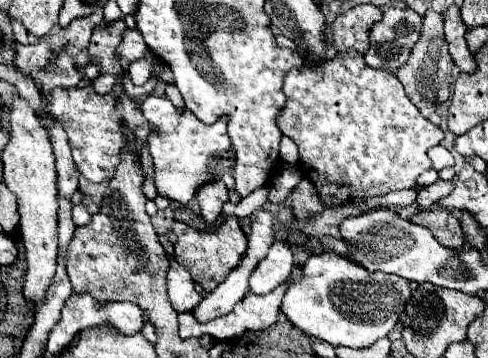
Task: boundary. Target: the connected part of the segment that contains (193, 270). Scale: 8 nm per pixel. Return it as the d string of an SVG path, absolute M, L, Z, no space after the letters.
M227 217L227 221L211 233L191 229L189 225L185 225L181 221L175 221L173 223L173 233L177 235L175 259L191 273L191 279L195 283L199 283L203 287L203 291L209 291L209 293L219 283L223 283L223 279L227 279L227 275L239 265L239 261L241 261L241 257L245 255L245 249L247 249L247 237L241 231L241 225L239 225L237 217Z

